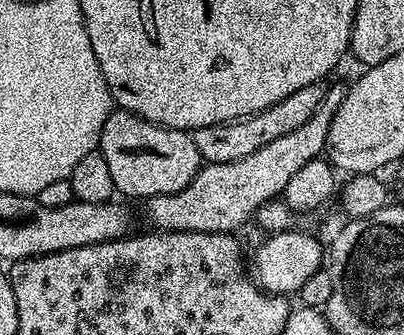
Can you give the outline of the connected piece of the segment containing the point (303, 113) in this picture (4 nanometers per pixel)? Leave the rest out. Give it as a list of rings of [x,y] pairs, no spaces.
[[[323,82],[314,85],[306,85],[306,89],[298,89],[298,93],[290,93],[278,105],[274,105],[265,111],[259,111],[257,115],[250,115],[247,119],[238,119],[231,123],[219,123],[218,125],[206,125],[191,132],[194,145],[198,149],[201,160],[204,163],[225,163],[226,161],[238,161],[238,157],[246,157],[254,153],[254,149],[262,149],[270,141],[291,133],[293,129],[300,128],[303,123],[314,117],[318,105],[322,105],[322,97],[326,90]]]

